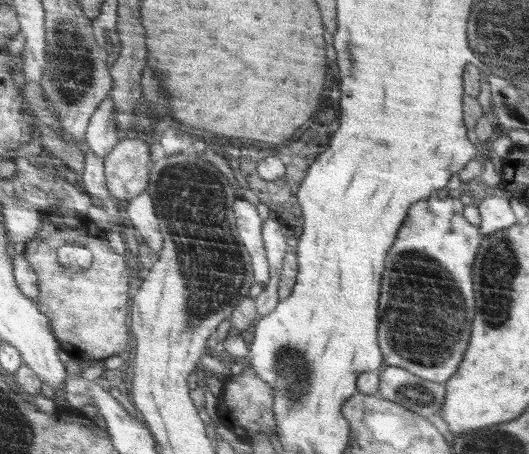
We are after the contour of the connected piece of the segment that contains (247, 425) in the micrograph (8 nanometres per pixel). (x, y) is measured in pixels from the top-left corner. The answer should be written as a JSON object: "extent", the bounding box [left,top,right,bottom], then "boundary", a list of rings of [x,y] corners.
{"extent":[217,363,277,438],"boundary":[[[245,363],[240,375],[231,376],[224,381],[222,391],[217,398],[217,415],[226,427],[238,438],[252,438],[255,434],[270,435],[277,429],[274,417],[274,390]]]}

